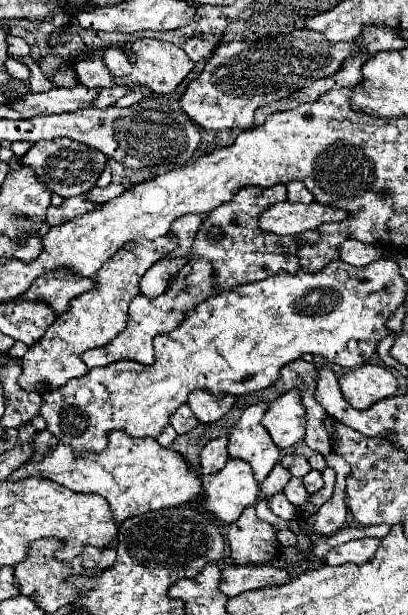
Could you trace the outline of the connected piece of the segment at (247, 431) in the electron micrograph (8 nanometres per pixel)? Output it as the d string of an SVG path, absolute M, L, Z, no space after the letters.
M265 403L247 407L239 423L233 427L227 445L227 453L231 459L243 459L251 465L257 483L263 483L273 465L281 461L281 449L273 445L267 429L261 425L265 411Z

